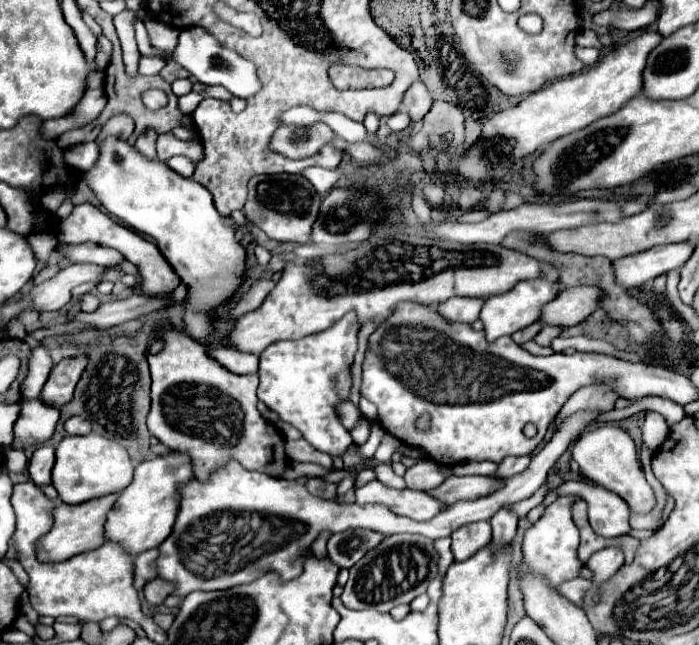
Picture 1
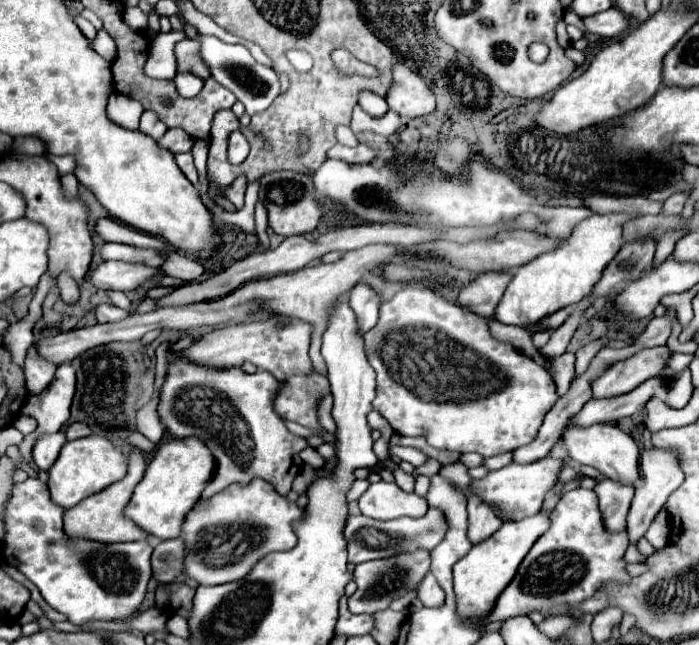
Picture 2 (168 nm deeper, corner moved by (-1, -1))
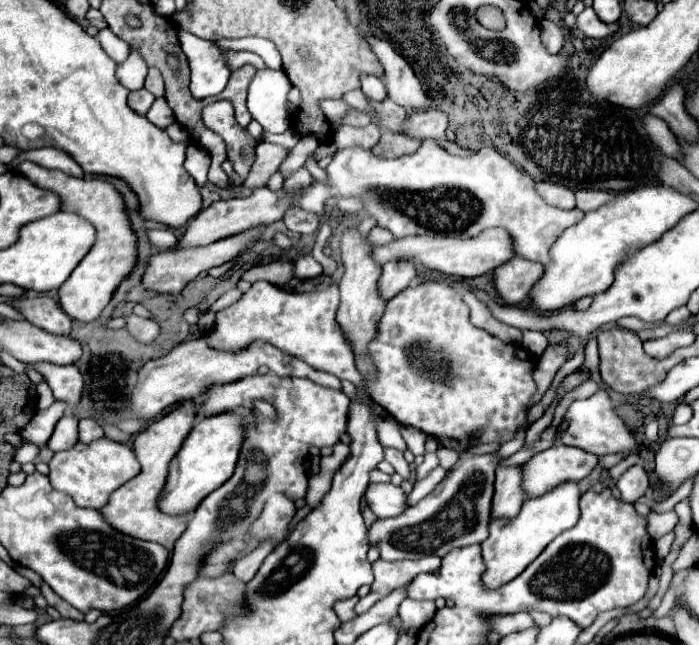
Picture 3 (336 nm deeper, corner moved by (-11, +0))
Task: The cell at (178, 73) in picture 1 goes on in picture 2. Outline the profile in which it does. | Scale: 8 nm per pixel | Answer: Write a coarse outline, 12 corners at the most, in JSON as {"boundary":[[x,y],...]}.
{"boundary":[[198,41],[178,43],[178,71],[190,71],[202,79],[210,67],[202,61]]}

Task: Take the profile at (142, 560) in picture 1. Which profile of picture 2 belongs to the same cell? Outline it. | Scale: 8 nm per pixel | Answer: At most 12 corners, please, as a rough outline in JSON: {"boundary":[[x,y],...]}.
{"boundary":[[182,537],[160,541],[152,573],[164,585],[184,573]]}

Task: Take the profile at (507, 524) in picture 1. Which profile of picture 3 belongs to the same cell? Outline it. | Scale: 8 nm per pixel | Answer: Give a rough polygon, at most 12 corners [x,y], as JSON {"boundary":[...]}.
{"boundary":[[564,444],[522,464],[522,490],[538,498],[586,478],[598,456]]}

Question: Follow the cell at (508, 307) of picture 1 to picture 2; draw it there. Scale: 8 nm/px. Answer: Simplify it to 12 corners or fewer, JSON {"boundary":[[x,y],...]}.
{"boundary":[[592,215],[516,267],[494,317],[530,329],[584,299],[626,243]]}

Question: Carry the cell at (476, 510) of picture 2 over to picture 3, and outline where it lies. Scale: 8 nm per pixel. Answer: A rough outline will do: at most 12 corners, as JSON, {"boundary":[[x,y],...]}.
{"boundary":[[498,466],[492,520],[516,518],[526,498],[520,466]]}

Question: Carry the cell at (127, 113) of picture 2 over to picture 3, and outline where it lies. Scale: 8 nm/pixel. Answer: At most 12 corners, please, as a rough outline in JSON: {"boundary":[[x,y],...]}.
{"boundary":[[144,88],[128,94],[128,106],[146,116],[154,98]]}

